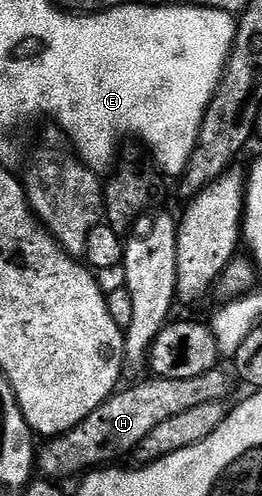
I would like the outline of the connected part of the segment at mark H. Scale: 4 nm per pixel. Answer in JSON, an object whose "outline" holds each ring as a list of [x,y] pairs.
{"outline":[[[217,367],[194,379],[156,377],[126,390],[125,393],[117,392],[92,412],[81,425],[76,425],[69,433],[62,433],[44,443],[44,446],[39,446],[38,465],[39,468],[44,468],[43,476],[48,479],[72,477],[75,473],[83,474],[89,467],[115,462],[112,460],[119,453],[135,454],[143,440],[156,427],[165,423],[166,419],[181,415],[193,407],[202,407],[202,403],[227,402],[232,393],[233,374],[229,373],[224,367]]]}

